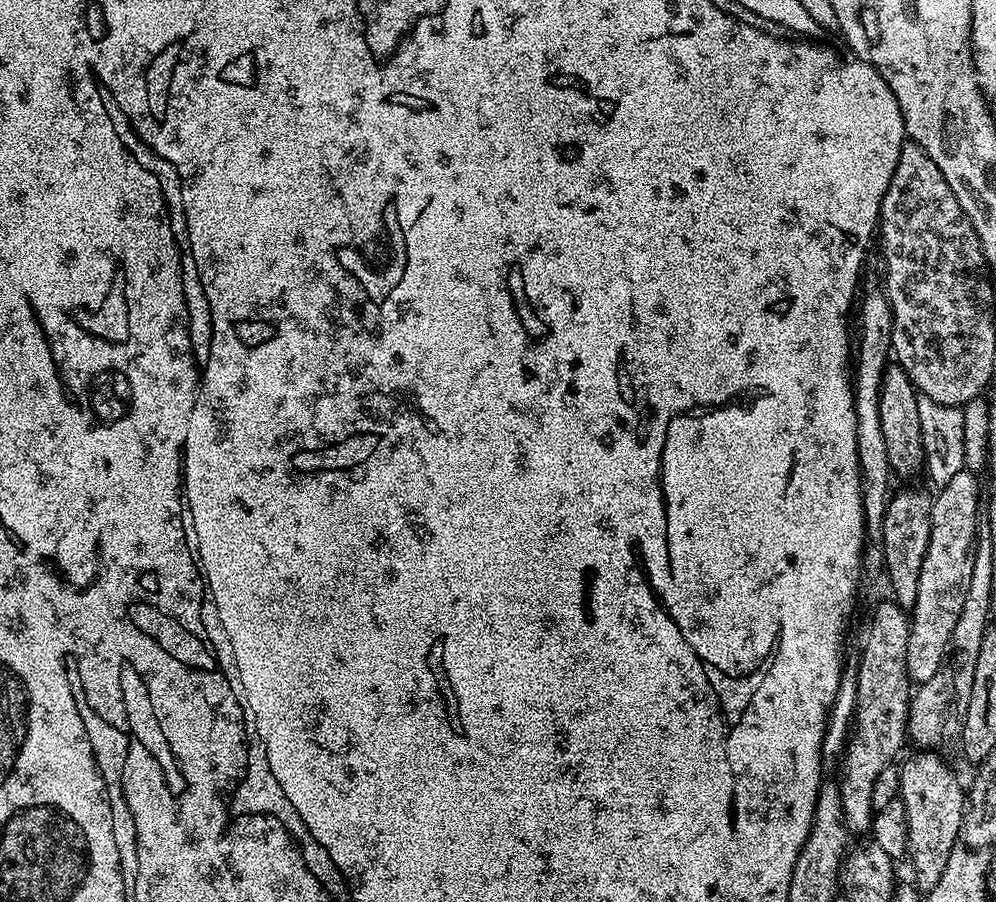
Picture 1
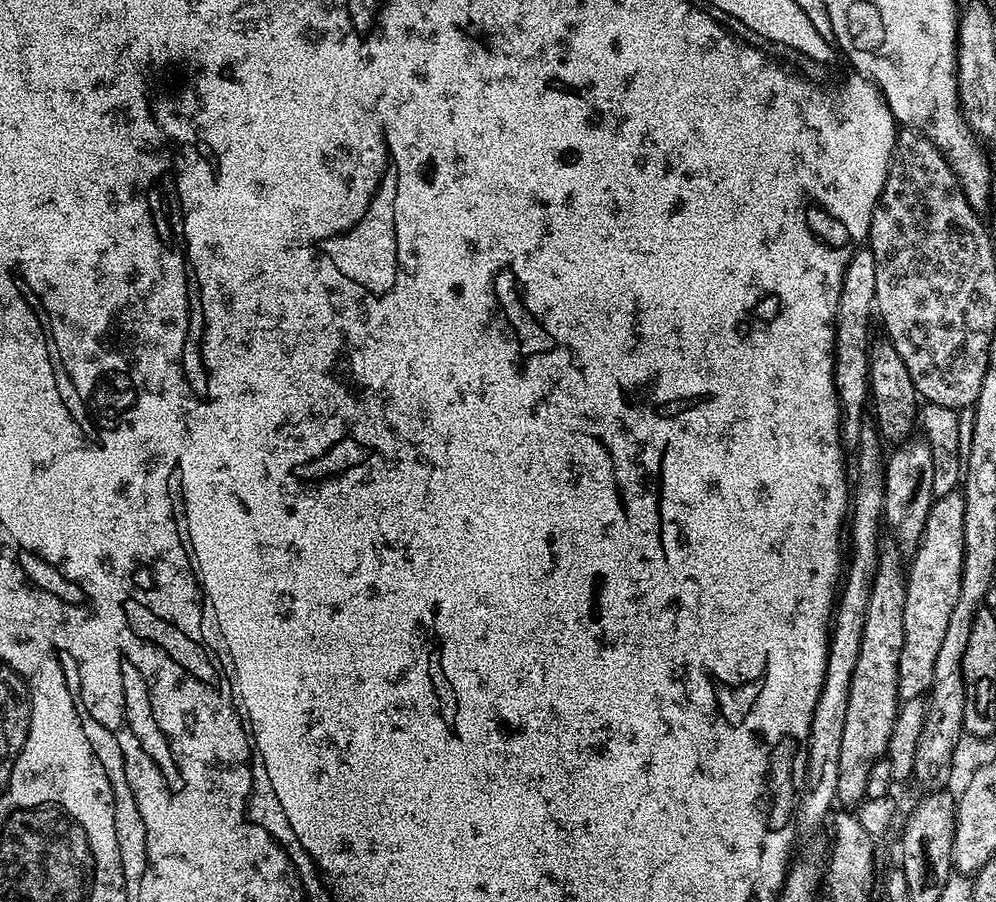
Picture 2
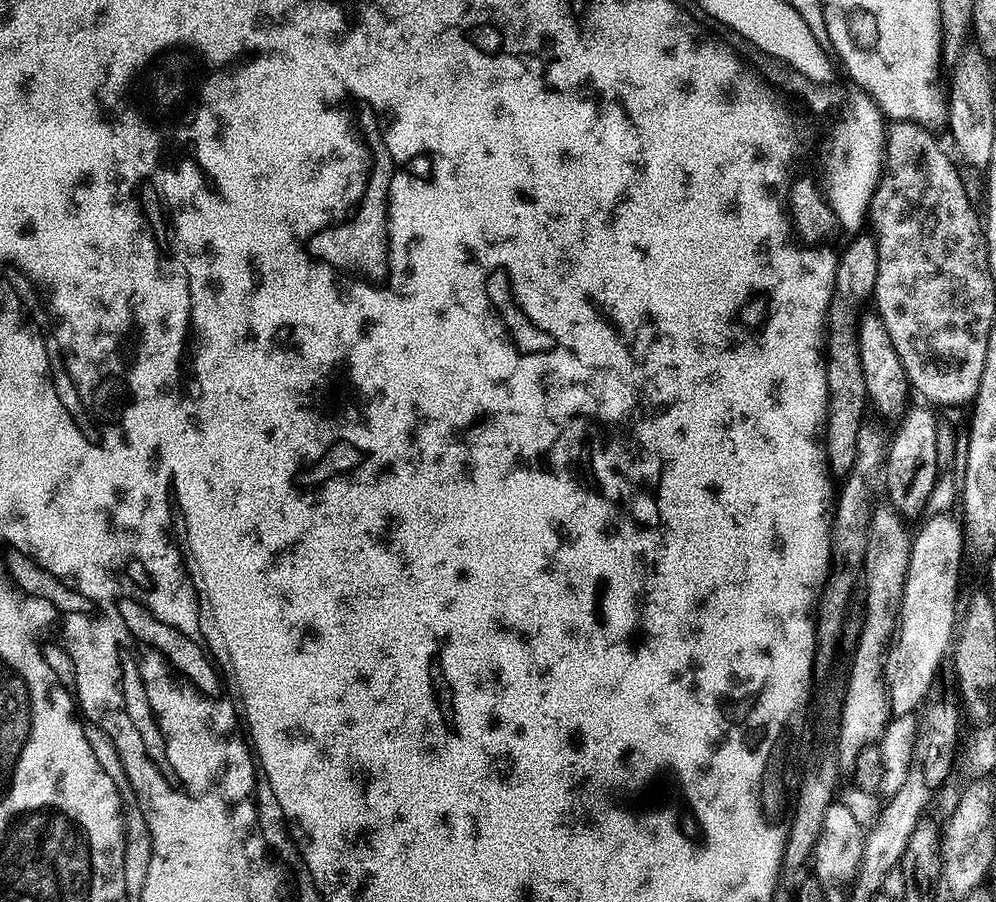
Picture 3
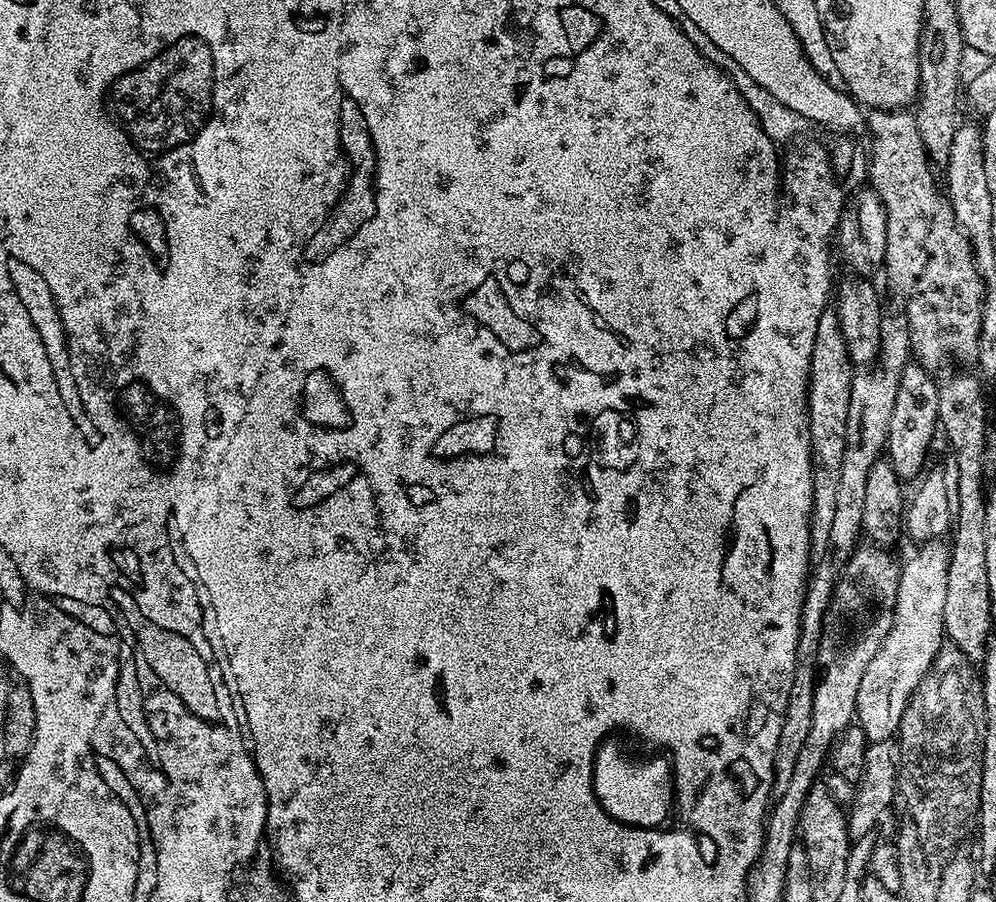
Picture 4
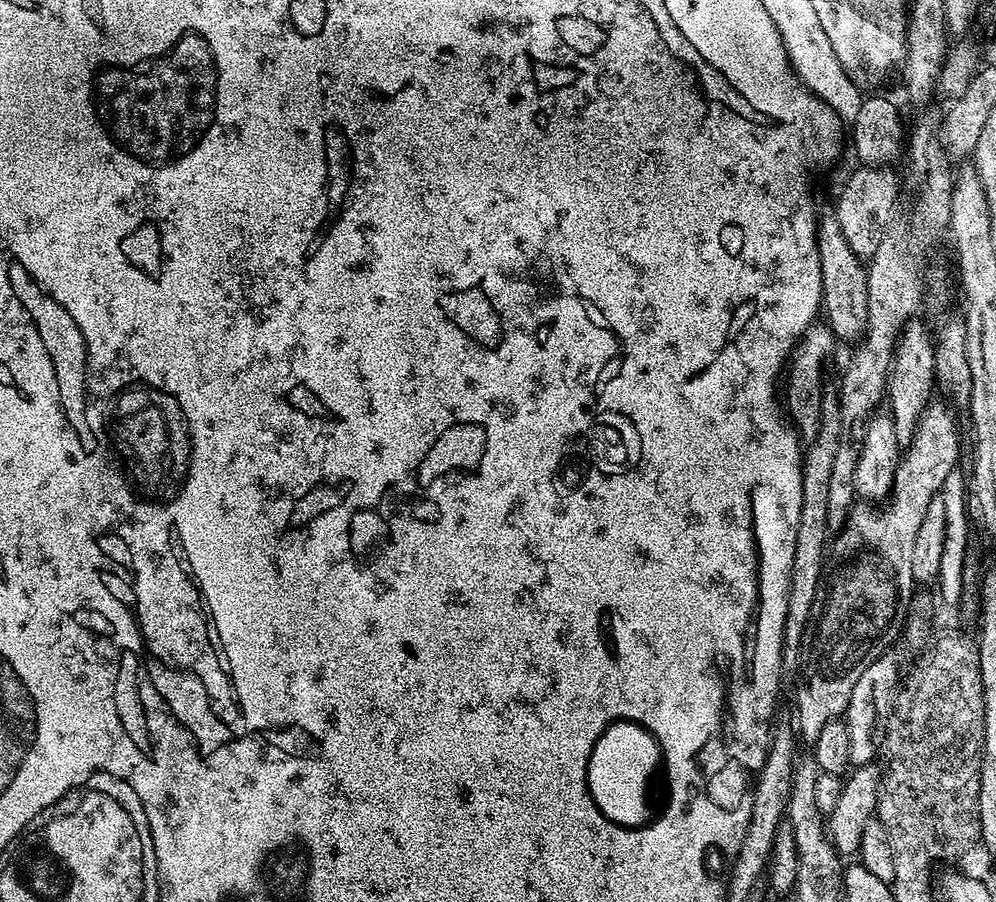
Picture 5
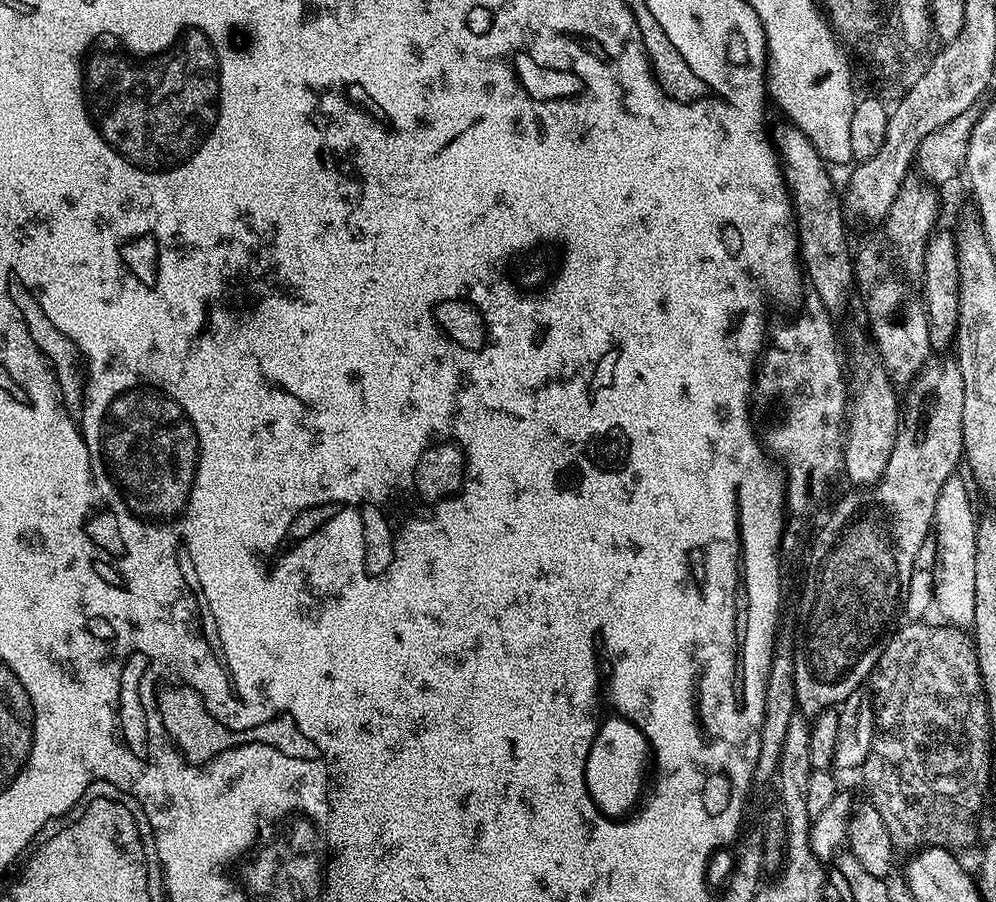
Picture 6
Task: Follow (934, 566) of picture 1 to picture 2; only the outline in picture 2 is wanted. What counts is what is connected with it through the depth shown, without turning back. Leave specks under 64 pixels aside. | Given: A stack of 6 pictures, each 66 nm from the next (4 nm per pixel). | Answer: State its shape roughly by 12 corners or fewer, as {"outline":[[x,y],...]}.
{"outline":[[939,497],[906,572],[899,699],[923,697],[958,602],[964,498]]}

